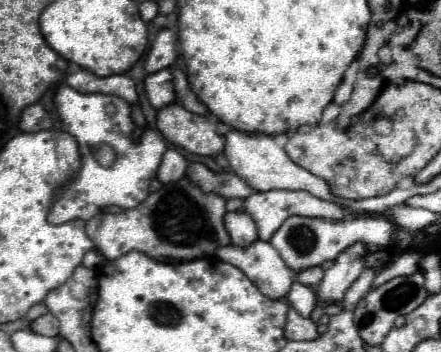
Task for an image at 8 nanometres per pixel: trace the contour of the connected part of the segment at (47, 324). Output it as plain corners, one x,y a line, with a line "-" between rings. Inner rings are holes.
44,314
40,318
36,318
32,322
32,330
36,334
44,334
44,336
56,336
58,334
58,322
54,314

